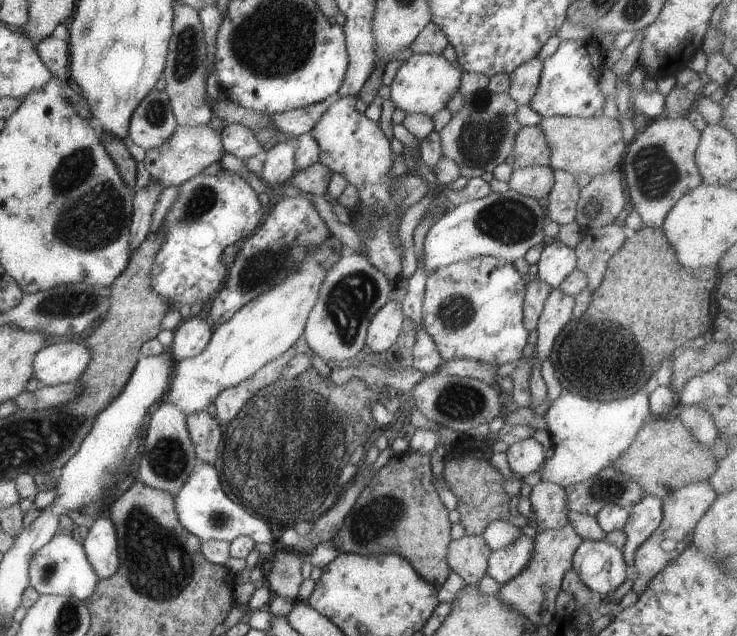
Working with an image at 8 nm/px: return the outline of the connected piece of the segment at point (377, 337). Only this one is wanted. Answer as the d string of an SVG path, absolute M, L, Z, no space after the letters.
M388 300L381 306L369 321L365 337L366 351L382 355L395 342L404 317L399 302Z

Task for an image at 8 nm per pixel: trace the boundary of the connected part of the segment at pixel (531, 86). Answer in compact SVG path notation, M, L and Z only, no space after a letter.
M530 58L508 73L510 85L508 94L517 105L529 104L533 94L537 90L542 69L542 61L539 58Z

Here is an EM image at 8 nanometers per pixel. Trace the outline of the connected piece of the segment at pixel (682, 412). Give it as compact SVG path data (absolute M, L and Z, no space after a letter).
M695 406L678 407L675 414L687 432L700 442L701 446L707 446L709 449L713 441L717 440L716 426L705 410Z

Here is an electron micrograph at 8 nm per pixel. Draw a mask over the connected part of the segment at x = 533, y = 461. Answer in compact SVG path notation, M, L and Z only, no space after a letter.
M532 436L508 445L505 454L510 470L519 477L535 472L545 460L543 446Z

